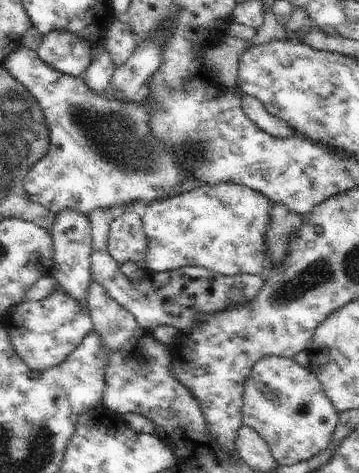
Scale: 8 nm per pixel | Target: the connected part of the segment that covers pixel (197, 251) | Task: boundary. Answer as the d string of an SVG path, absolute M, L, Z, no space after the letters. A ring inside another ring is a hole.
M232 182L198 185L187 193L147 205L141 217L149 241L146 267L151 273L202 266L227 276L261 274L267 268L265 235L272 208L263 193Z

